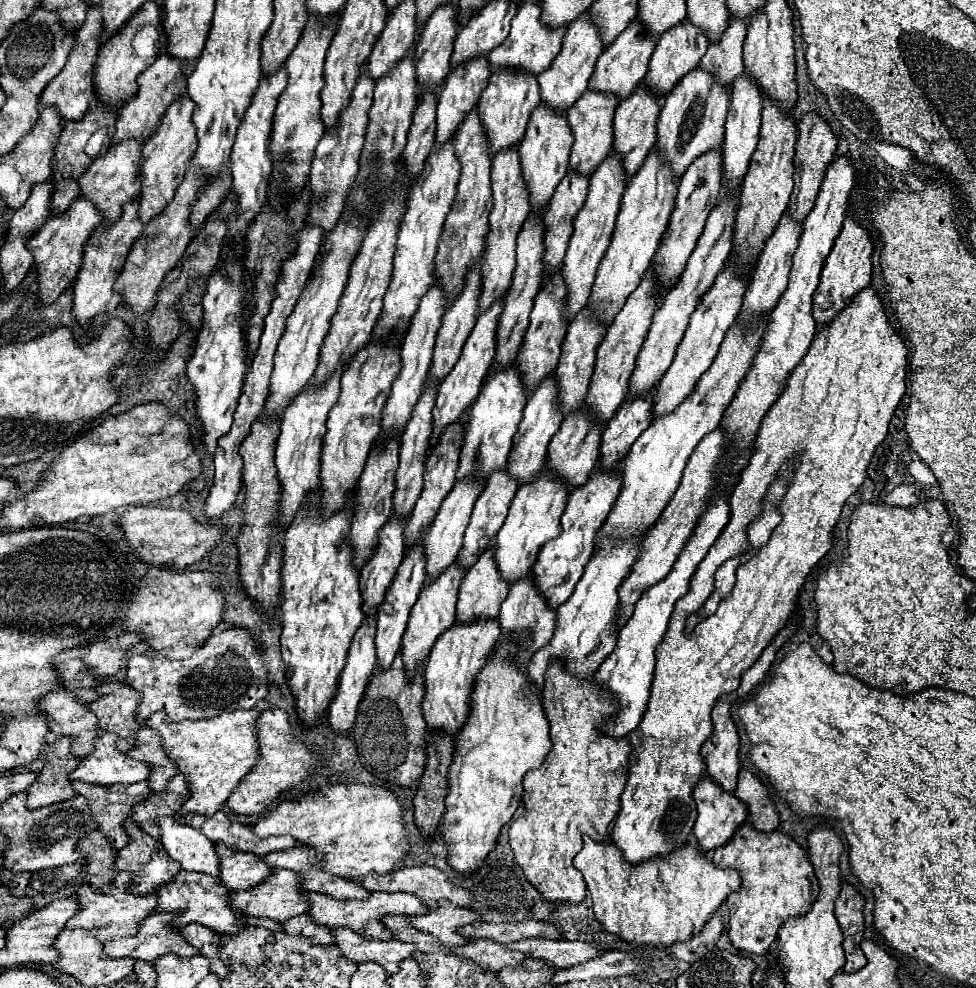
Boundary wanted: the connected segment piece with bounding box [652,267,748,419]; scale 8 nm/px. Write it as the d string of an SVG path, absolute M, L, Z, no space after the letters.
M726 267L720 271L720 275L716 277L714 285L708 289L708 293L702 297L702 301L698 303L696 311L690 317L690 325L684 333L682 343L678 345L678 351L674 355L674 361L670 365L670 369L664 373L664 377L660 379L660 385L656 389L656 401L652 405L654 411L654 419L660 415L668 415L676 409L676 403L682 403L696 387L698 379L702 377L702 373L706 373L714 361L714 357L718 355L720 343L724 341L726 331L734 325L736 315L740 311L742 305L742 297L744 291L748 287L746 277L742 277L736 269Z

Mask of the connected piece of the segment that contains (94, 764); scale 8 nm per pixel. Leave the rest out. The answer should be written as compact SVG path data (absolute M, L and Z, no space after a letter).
M100 733L94 739L94 751L86 755L78 767L70 773L72 781L84 781L90 785L110 787L116 783L130 785L144 781L148 777L148 767L128 759L126 753L116 751L116 735Z

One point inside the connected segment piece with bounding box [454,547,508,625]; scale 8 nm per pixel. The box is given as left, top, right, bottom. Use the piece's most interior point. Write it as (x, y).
(481, 594)

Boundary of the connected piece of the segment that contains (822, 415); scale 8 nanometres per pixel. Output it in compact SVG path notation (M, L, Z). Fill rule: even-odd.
M866 287L840 315L836 315L832 323L816 333L810 351L790 373L784 393L766 413L758 431L756 451L732 491L730 521L692 575L690 591L676 601L668 631L662 643L656 647L656 669L648 709L640 725L628 735L632 743L632 751L628 755L628 781L622 793L622 811L614 821L610 839L630 865L638 865L654 857L666 857L688 841L696 821L692 789L706 775L704 759L700 759L700 747L712 733L710 711L720 695L738 689L742 673L756 663L778 631L786 627L798 603L798 591L802 589L806 575L830 551L842 505L866 479L866 467L876 447L886 439L888 423L906 391L906 359L908 349L896 335L894 327L890 327L880 297L876 295L874 287ZM794 457L798 457L798 461L792 467L794 473L786 487L786 495L778 505L778 511L782 513L780 525L772 531L770 541L736 569L736 585L732 593L720 601L718 611L700 619L694 631L686 635L686 619L692 613L698 613L706 599L714 593L714 573L718 565L722 565L726 559L740 557L750 551L746 529L760 517L766 491L770 483L778 479L780 467L792 463Z

